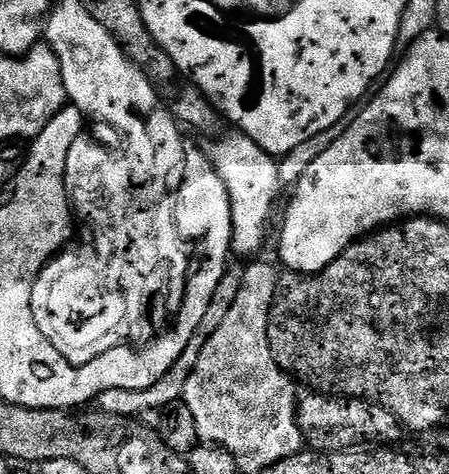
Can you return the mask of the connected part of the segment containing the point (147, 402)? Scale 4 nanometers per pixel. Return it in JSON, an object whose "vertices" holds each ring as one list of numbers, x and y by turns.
{"vertices":[[228,269,226,276,221,280,221,284,217,284,217,292,213,295,213,304,209,304,209,312,205,312,205,320,201,320,199,333,193,336,193,340,185,348,185,352,181,354,180,359,173,364,173,368,169,368,169,372,165,372,165,376,161,376,161,380,157,380,157,384,153,384,144,390,106,390,97,399,101,409,110,414,140,416,147,409,162,410,169,403,180,401,183,385,185,380,189,380,193,368,196,367,201,349,204,348,204,341,209,336,213,336,213,332,217,332,217,328,221,328,221,320,225,320,225,315,229,313,229,308,233,308,233,300,237,300,237,292,241,288,242,279,242,273,238,269]]}

